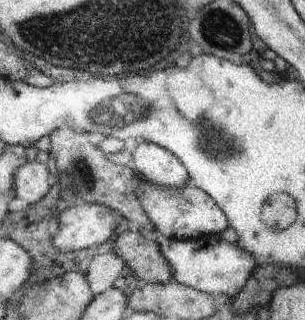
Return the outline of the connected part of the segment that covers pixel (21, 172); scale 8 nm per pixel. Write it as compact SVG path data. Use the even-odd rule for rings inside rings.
M36 161L30 162L17 171L17 197L25 200L29 205L34 205L42 198L46 198L52 182L50 170L46 164Z

